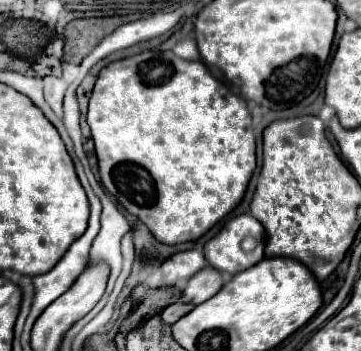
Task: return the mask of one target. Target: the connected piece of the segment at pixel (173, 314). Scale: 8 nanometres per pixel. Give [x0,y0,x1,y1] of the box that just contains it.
[161,301,195,325]

